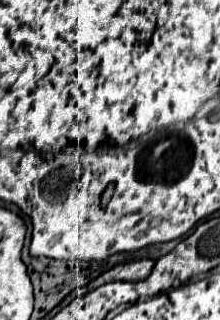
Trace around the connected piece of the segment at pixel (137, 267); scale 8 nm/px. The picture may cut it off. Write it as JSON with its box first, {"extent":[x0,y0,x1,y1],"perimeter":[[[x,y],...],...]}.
{"extent":[88,259,154,287],"perimeter":[[[140,259],[140,261],[132,261],[132,263],[122,263],[122,265],[116,265],[114,269],[102,273],[98,279],[94,279],[88,287],[100,287],[104,283],[110,283],[110,281],[142,281],[150,275],[154,267],[154,261],[152,259]]]}

